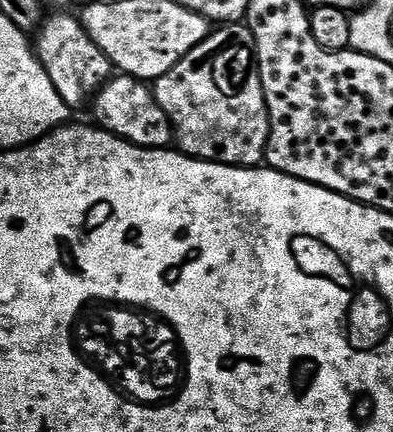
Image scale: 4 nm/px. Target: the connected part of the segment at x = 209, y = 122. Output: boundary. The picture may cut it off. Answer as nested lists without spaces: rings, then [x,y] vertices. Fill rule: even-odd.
[[[244,22],[218,26],[170,71],[163,73],[163,77],[156,79],[152,88],[163,113],[167,113],[176,146],[182,155],[206,159],[209,163],[226,163],[232,167],[259,167],[265,163],[269,114],[257,68],[255,41],[251,29]]]

